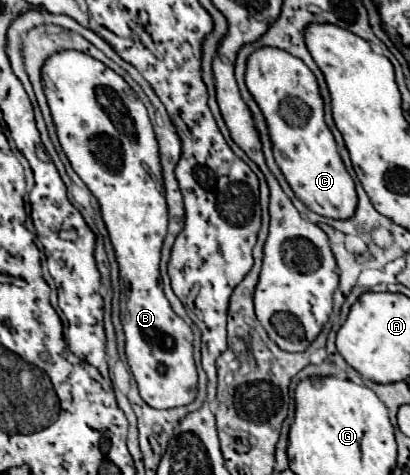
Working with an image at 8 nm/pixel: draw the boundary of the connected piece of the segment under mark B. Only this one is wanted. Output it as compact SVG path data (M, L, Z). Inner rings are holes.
M61 51L61 55L53 55L53 59L45 63L41 77L43 77L43 89L51 107L51 115L57 127L61 147L67 159L71 161L75 173L97 197L101 205L101 217L107 225L111 243L115 247L115 255L119 263L119 279L121 279L121 323L127 337L125 353L127 353L131 373L137 381L139 395L153 409L171 409L171 407L189 405L197 397L193 331L181 317L173 313L161 289L159 259L161 259L161 245L167 235L167 203L165 203L165 193L159 187L159 181L163 181L159 145L157 145L147 109L137 99L133 89L123 81L123 77L119 77L115 71L105 67L101 61L89 59L89 55L81 55L79 51ZM99 135L117 139L121 145L121 151L115 151L115 153L111 151L111 157L99 157L97 151L91 151L93 149L91 141Z

